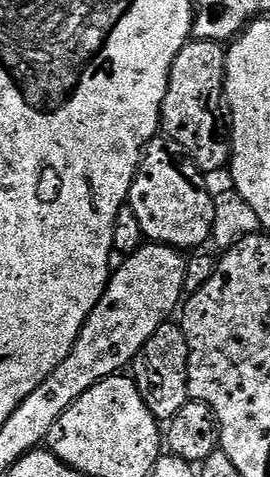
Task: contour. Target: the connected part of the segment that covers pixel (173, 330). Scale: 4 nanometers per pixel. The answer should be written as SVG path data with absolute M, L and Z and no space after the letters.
M166 323L143 343L139 355L131 366L131 376L137 382L143 403L157 417L158 422L167 423L190 401L189 395L189 348L180 324Z

